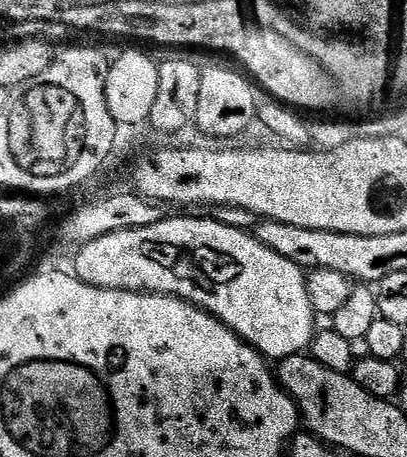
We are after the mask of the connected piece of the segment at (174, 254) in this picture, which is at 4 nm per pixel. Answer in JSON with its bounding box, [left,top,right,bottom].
[75,216,315,360]

